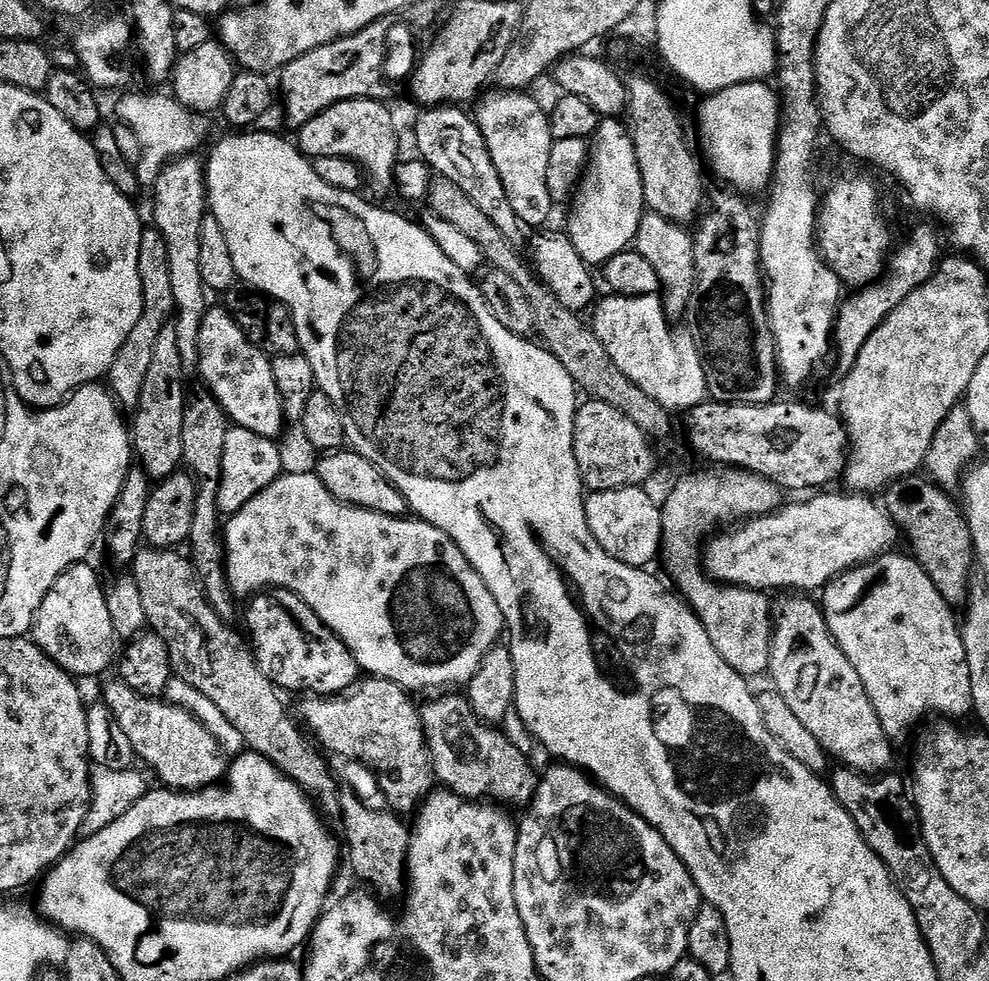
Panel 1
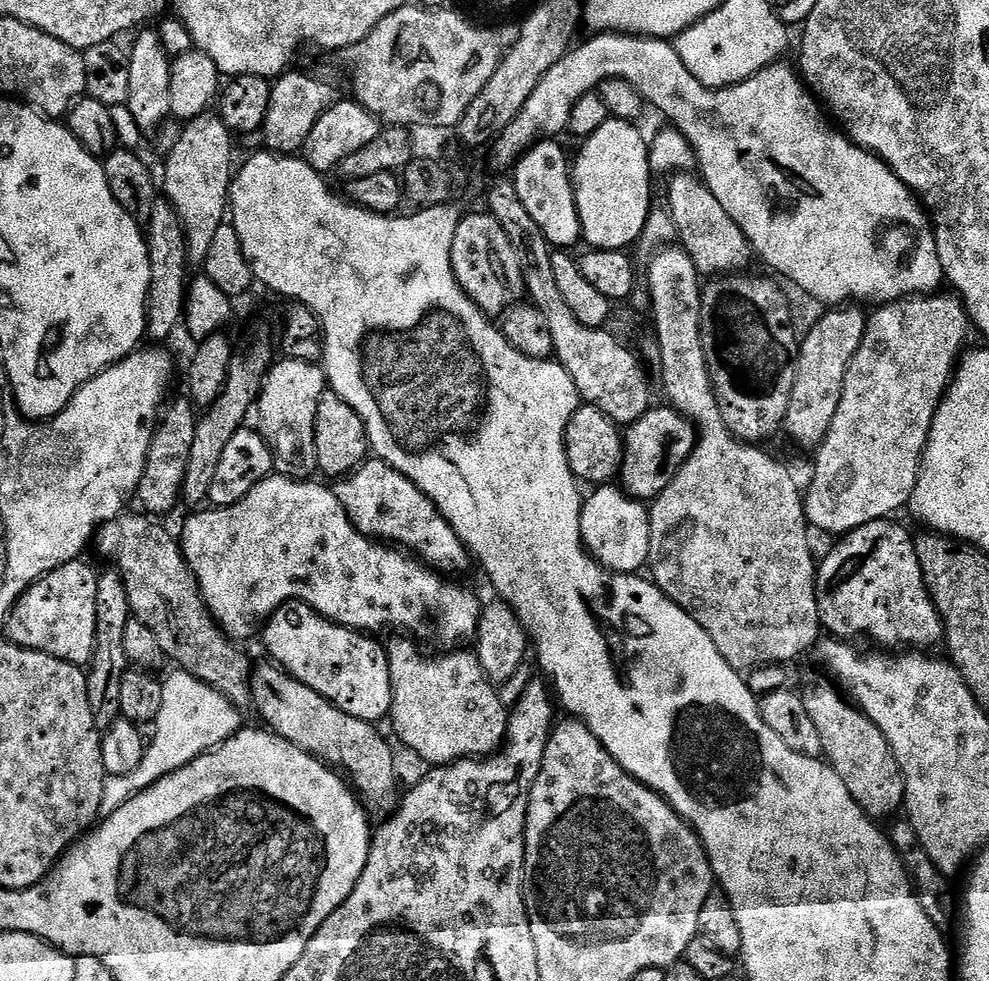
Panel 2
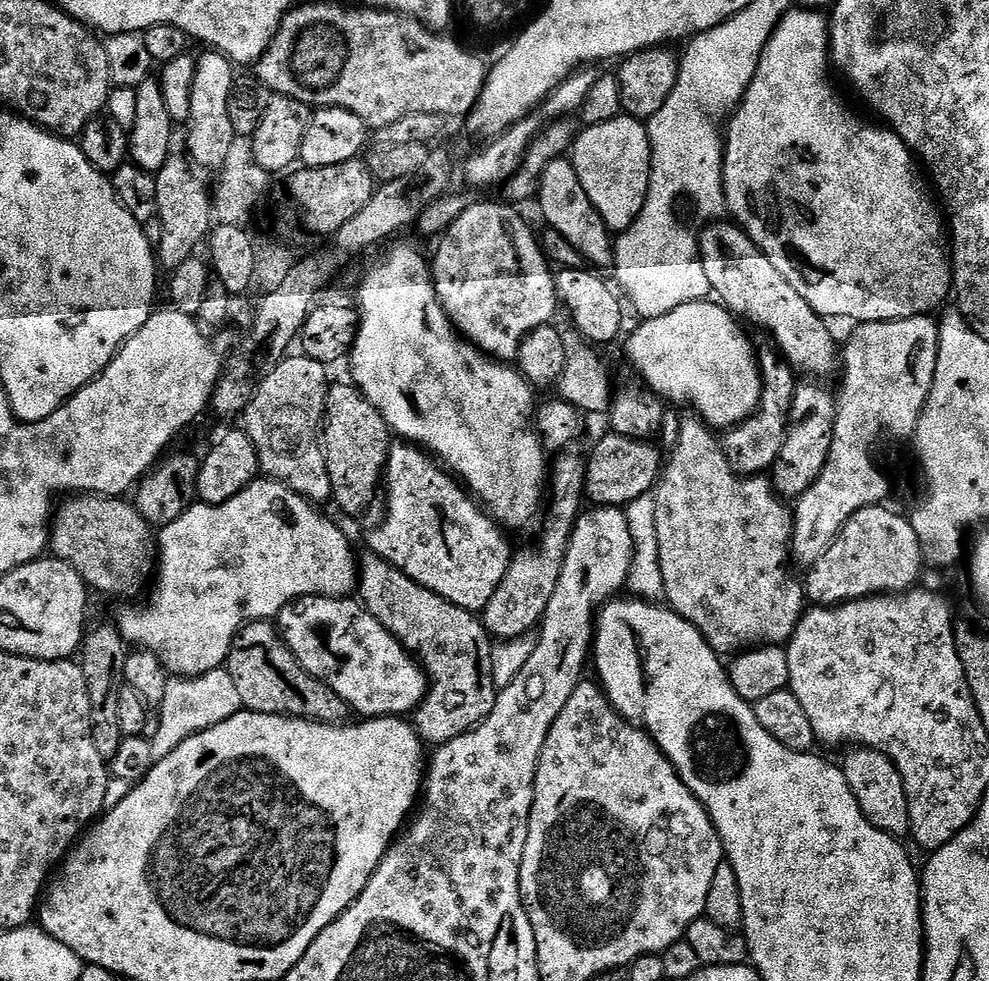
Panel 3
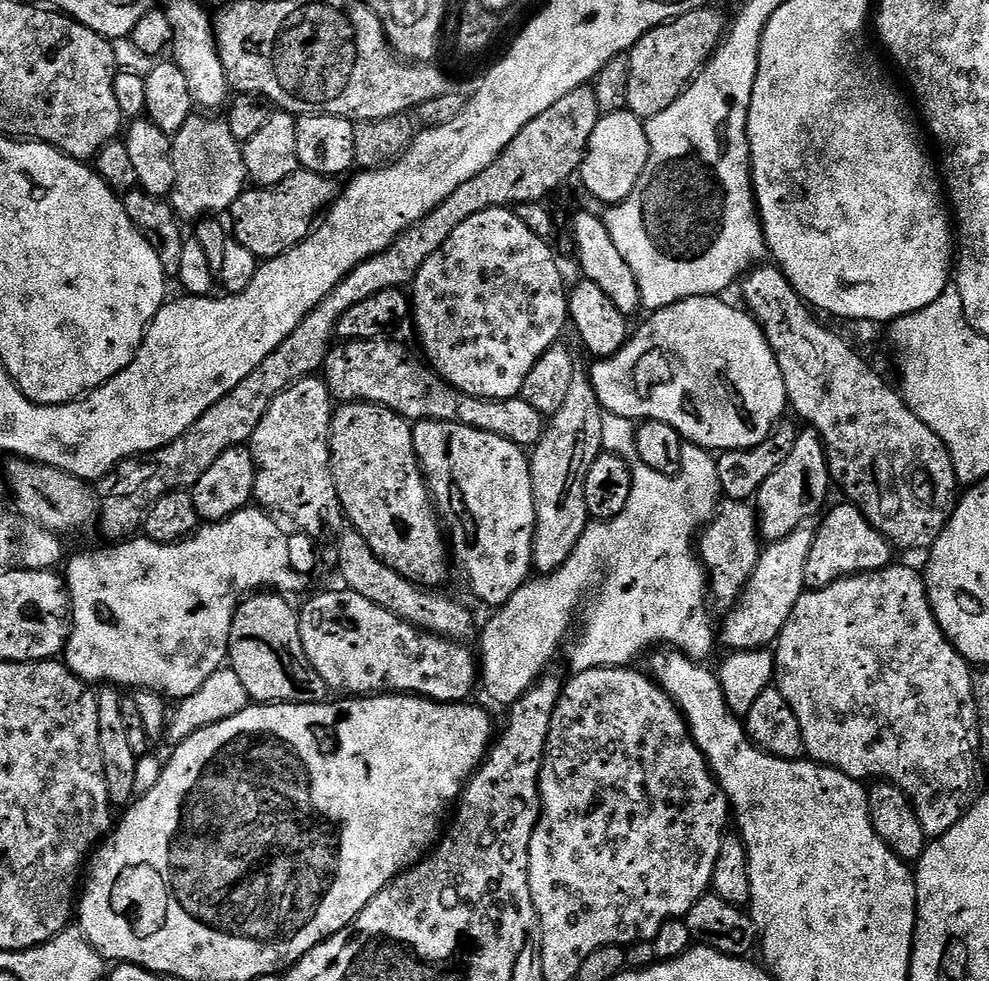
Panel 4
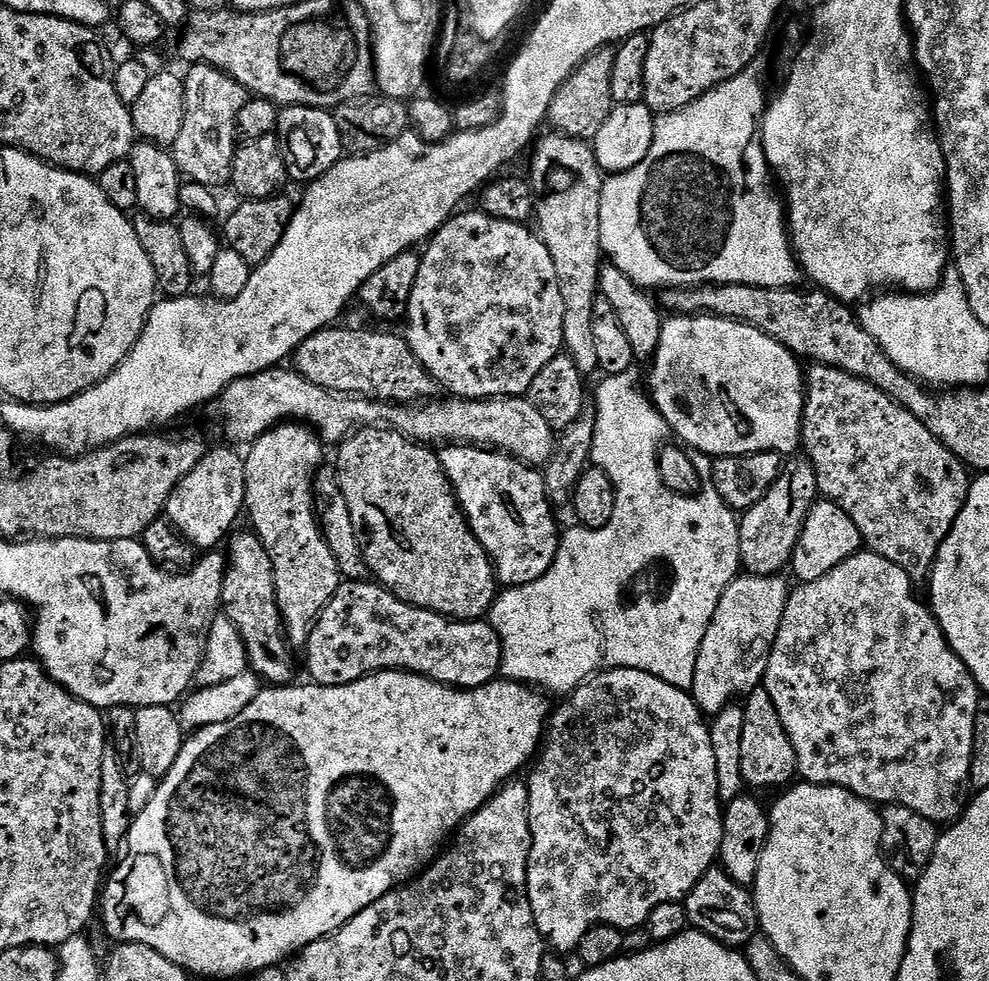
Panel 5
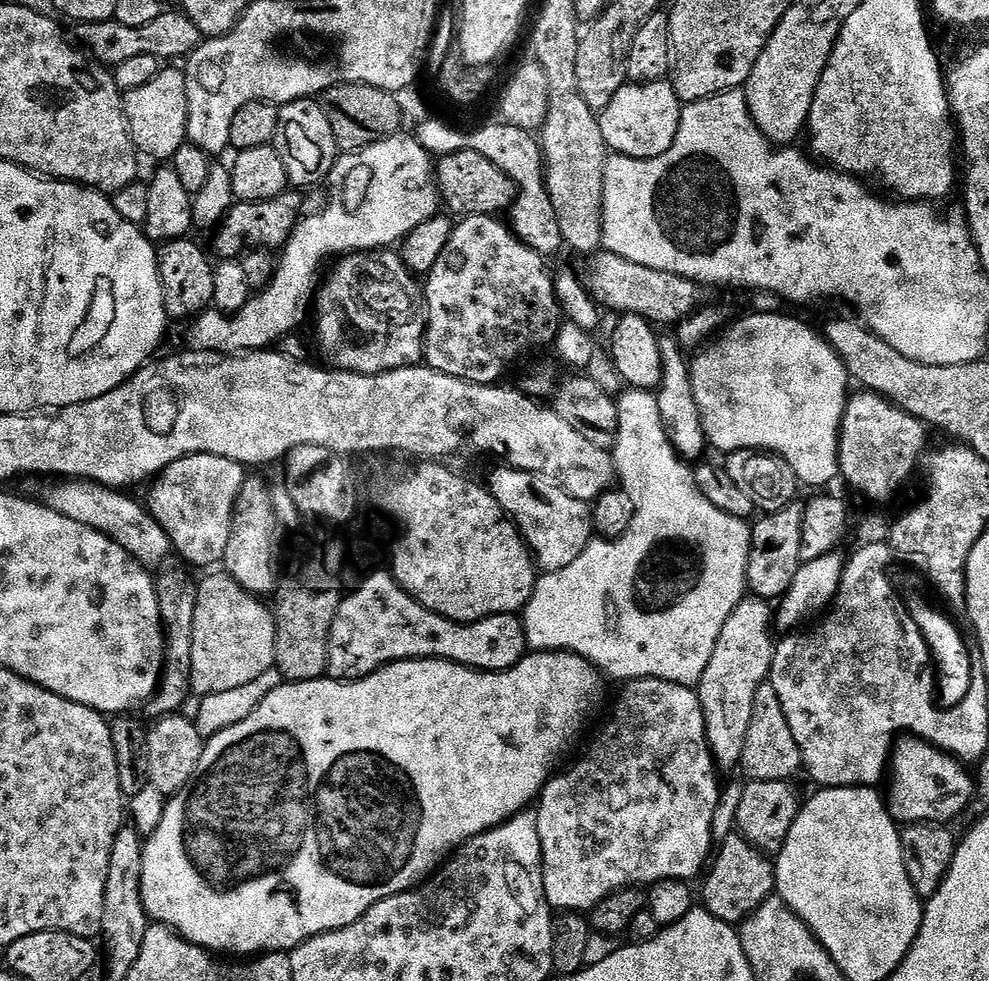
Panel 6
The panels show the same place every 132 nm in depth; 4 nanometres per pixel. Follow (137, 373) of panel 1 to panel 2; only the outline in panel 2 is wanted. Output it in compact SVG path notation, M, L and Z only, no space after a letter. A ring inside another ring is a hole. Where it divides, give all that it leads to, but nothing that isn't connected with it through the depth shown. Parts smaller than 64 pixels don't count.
M157 199L154 210L146 222L146 239L150 254L150 274L152 275L148 291L148 330L146 336L149 341L164 342L164 339L176 327L178 329L181 327L184 319L186 299L184 275L190 271L188 251L184 241L184 225L180 223L178 214L167 199Z

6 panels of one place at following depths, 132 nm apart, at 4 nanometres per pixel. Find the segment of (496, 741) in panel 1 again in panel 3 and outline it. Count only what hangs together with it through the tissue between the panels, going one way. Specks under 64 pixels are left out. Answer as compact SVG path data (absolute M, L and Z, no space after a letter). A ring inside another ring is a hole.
M371 550L364 552L358 560L359 603L364 605L371 616L378 618L386 630L390 630L393 638L416 657L420 667L428 674L428 692L414 713L414 727L421 740L428 746L449 744L454 738L478 727L488 717L490 710L494 710L498 689L492 669L493 641L477 613L468 612L462 606L454 606L454 602L442 598L437 592L426 590L426 586L418 586L418 582L398 570L398 566L386 562L386 558Z

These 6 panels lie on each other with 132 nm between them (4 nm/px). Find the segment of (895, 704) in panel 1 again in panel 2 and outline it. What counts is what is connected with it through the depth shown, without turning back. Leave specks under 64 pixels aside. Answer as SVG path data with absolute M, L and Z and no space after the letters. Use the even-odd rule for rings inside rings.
M875 520L874 522L867 523L866 526L858 527L854 531L847 533L841 540L843 540L840 544L836 545L826 556L825 560L821 559L819 561L818 567L816 569L816 597L818 598L818 610L820 611L820 623L823 625L825 629L828 628L833 637L836 638L856 638L852 636L869 636L872 640L877 640L877 645L880 646L888 646L884 644L904 644L900 646L915 646L917 649L920 650L928 650L931 649L931 644L940 644L941 641L943 641L944 638L944 621L941 620L940 615L938 614L938 610L934 606L934 602L932 601L932 595L928 593L928 587L926 586L926 582L924 581L924 575L922 574L922 566L920 565L920 562L918 560L918 554L915 550L915 544L914 544L914 536L913 533L909 533L904 527L896 524L897 521L894 520Z

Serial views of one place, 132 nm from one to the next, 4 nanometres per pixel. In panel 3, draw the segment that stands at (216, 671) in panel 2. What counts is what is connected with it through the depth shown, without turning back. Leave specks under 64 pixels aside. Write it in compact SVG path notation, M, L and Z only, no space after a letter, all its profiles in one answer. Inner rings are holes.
M80 494L75 498L68 498L68 501L64 505L57 507L54 512L54 519L50 524L50 552L53 557L62 562L66 562L72 567L72 569L79 574L89 589L95 590L96 588L100 592L109 592L112 596L136 596L144 588L144 580L151 581L154 573L158 568L158 544L154 539L154 529L151 524L147 524L139 512L131 503L127 504L127 499L113 498L111 496L98 496L95 494Z

